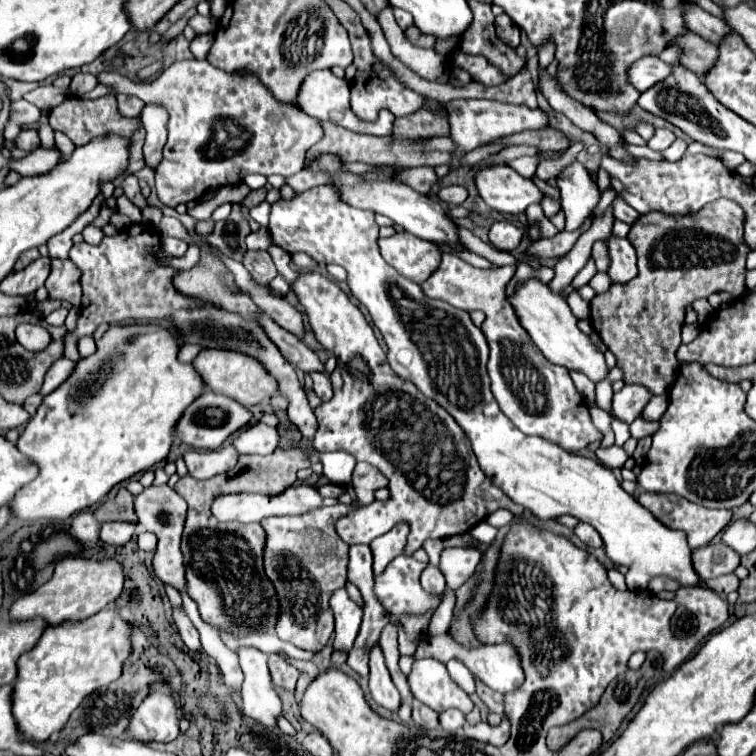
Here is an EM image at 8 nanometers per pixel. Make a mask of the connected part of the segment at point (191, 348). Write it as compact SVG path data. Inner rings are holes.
M184 343L180 348L178 359L184 363L190 363L195 359L202 349L203 347L200 345Z

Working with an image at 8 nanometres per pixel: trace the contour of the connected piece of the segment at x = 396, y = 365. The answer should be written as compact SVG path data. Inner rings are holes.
M319 185L305 193L299 193L291 201L279 199L277 203L273 203L271 217L269 217L269 233L271 233L271 239L281 249L285 249L289 255L307 253L317 263L337 263L347 269L347 285L351 287L353 297L367 307L367 311L371 313L373 325L381 331L383 341L387 345L387 359L389 359L391 369L399 377L415 383L423 395L437 401L447 413L453 415L453 419L459 423L459 427L469 437L481 471L499 489L503 489L511 501L523 505L527 511L531 511L541 521L547 521L559 515L573 515L579 521L593 525L605 543L607 557L615 561L617 565L627 567L625 581L627 581L629 591L647 589L649 581L659 575L675 579L683 587L701 585L699 575L695 575L695 569L691 567L693 551L687 545L687 533L667 529L655 515L651 515L651 511L647 511L635 497L631 497L619 485L619 481L615 479L609 467L605 467L597 459L563 451L563 447L559 447L557 443L551 443L549 439L531 437L515 429L511 419L507 419L501 413L495 397L491 395L491 381L487 375L489 345L485 341L485 335L481 333L479 327L473 325L467 311L455 309L443 301L427 299L421 291L421 285L401 277L391 265L387 265L381 259L381 253L377 247L379 225L375 223L375 215L371 211L355 209L343 203L333 187Z

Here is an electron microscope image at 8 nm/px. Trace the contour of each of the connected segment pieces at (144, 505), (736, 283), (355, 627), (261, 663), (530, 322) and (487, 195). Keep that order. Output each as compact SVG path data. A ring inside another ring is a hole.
M151 485L145 487L139 495L135 495L135 513L139 523L157 535L159 543L157 543L157 551L153 557L153 571L155 575L163 581L163 583L171 583L177 591L185 591L185 567L183 567L183 555L179 549L181 543L181 533L183 533L183 525L185 525L185 513L187 513L187 501L183 501L183 497L165 485Z
M719 199L693 215L647 213L631 227L627 239L637 251L639 273L631 283L613 283L609 291L591 299L591 325L607 349L617 357L617 367L623 371L623 381L627 385L643 385L651 395L667 395L679 371L675 351L681 345L685 307L715 291L729 291L734 299L746 292L745 257L751 249L743 239L743 209L729 199Z
M337 589L331 597L331 609L335 615L335 637L333 637L333 651L349 653L351 643L355 641L361 625L363 611L357 603L353 603L345 589Z
M239 649L239 663L245 673L243 681L243 711L249 719L277 727L281 715L281 699L273 689L267 655L257 649Z
M537 277L519 281L515 285L515 293L507 297L511 307L515 307L515 313L519 315L519 321L523 323L525 331L533 339L533 343L541 349L541 353L555 365L563 365L567 369L583 371L591 381L599 381L607 375L607 365L603 359L603 353L599 353L589 337L577 329L577 317L569 309L567 301L561 293L553 293L547 283L539 281Z
M491 165L479 169L475 177L481 199L497 213L519 215L531 203L541 203L543 193L531 181L521 177L509 165Z

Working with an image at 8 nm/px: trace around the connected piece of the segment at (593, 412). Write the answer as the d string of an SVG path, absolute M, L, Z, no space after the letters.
M597 405L590 406L588 409L593 424L603 434L603 443L601 445L605 445L605 447L613 445L615 440L611 428L611 416Z

